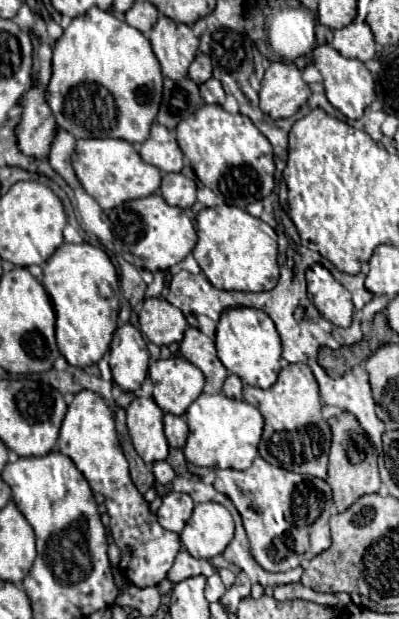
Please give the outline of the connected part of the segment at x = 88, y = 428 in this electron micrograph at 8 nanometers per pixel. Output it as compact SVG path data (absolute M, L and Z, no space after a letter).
M81 391L75 395L63 419L57 443L59 451L71 457L77 469L85 475L89 487L105 497L105 507L111 517L111 535L115 539L115 545L121 549L119 569L123 571L127 581L135 587L151 587L161 583L171 569L175 555L179 553L177 533L167 531L157 523L157 517L155 513L151 513L149 503L131 483L129 463L117 439L113 413L97 393Z

